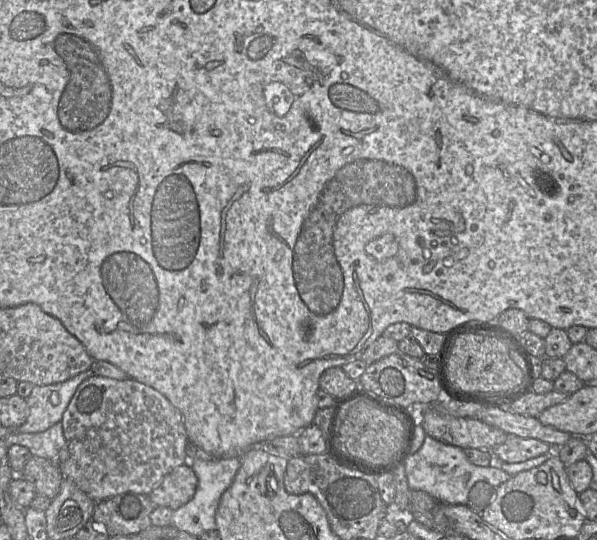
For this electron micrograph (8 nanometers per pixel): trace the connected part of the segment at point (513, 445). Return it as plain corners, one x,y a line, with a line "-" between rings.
508,434
506,441
491,450
495,460
507,463
524,462
547,453
551,445
538,439

